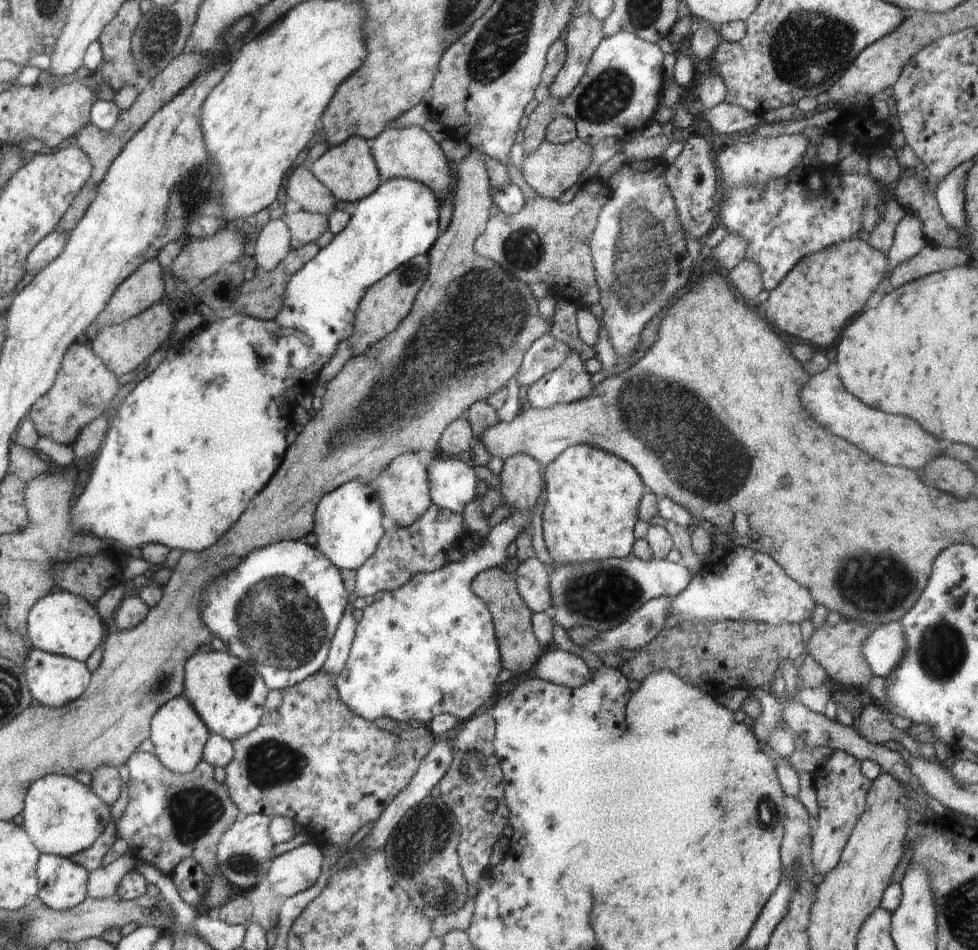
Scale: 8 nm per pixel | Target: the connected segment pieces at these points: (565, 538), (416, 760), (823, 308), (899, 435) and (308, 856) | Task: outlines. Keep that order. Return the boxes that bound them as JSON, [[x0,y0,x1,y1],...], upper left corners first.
[[542,444,645,566],[224,668,434,847],[766,239,888,345],[802,366,942,470],[266,841,323,897]]

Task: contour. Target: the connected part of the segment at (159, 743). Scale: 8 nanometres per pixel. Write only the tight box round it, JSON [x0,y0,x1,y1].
[151,696,209,774]

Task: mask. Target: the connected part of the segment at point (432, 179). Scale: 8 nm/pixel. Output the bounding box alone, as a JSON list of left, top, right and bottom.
[369,124,456,204]

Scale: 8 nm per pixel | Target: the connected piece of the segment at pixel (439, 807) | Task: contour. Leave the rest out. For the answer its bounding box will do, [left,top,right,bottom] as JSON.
[384,796,468,920]

